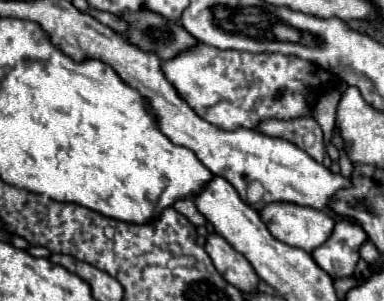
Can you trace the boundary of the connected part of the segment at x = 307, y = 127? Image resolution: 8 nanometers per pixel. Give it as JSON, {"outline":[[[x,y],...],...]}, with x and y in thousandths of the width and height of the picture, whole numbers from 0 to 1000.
{"outline":[[[779,389],[758,402],[721,402],[701,395],[669,422],[669,435],[706,449],[706,455],[732,455],[773,488],[789,488],[826,542],[836,535],[841,508],[841,429],[815,389]]]}

